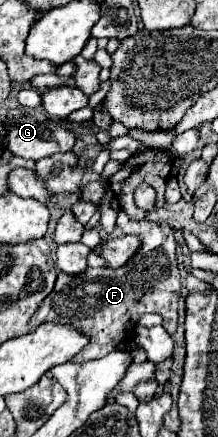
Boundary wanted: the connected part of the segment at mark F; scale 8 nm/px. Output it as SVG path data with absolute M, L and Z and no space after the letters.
M118 213L116 225L124 233L130 233L130 235L136 235L136 237L142 239L142 245L140 245L138 253L126 265L122 265L120 269L110 269L110 267L92 269L92 267L88 267L86 273L78 273L78 277L60 271L52 293L42 301L42 305L38 307L38 311L34 313L34 317L30 319L30 331L34 331L36 327L40 327L42 323L64 323L64 325L70 325L70 327L78 329L82 335L88 333L90 343L76 357L72 357L74 363L90 361L90 359L100 359L100 357L108 355L112 349L128 349L128 345L134 339L136 321L144 313L158 313L158 315L162 315L164 329L170 335L174 335L176 333L176 327L178 327L180 271L178 271L178 261L176 261L176 239L174 239L174 231L168 225L154 225L154 223L146 221L146 219L134 221L126 213Z

